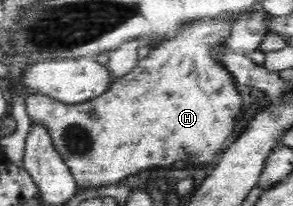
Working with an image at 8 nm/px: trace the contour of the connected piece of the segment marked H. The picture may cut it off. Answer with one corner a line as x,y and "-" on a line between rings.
203,16
193,18
178,28
179,34
173,40
163,40
163,44
154,46
133,71
113,80
107,91
91,101
65,104
46,94
25,95
29,118
48,128
52,143
69,167
79,190
120,183
123,178
151,166
169,166
185,158
191,158
197,166
203,166
211,162
221,148
228,147
225,140
231,136
235,116
243,105
237,88
233,86
233,75
220,58
221,50
227,50
225,46
228,45
231,24
227,24
223,18

